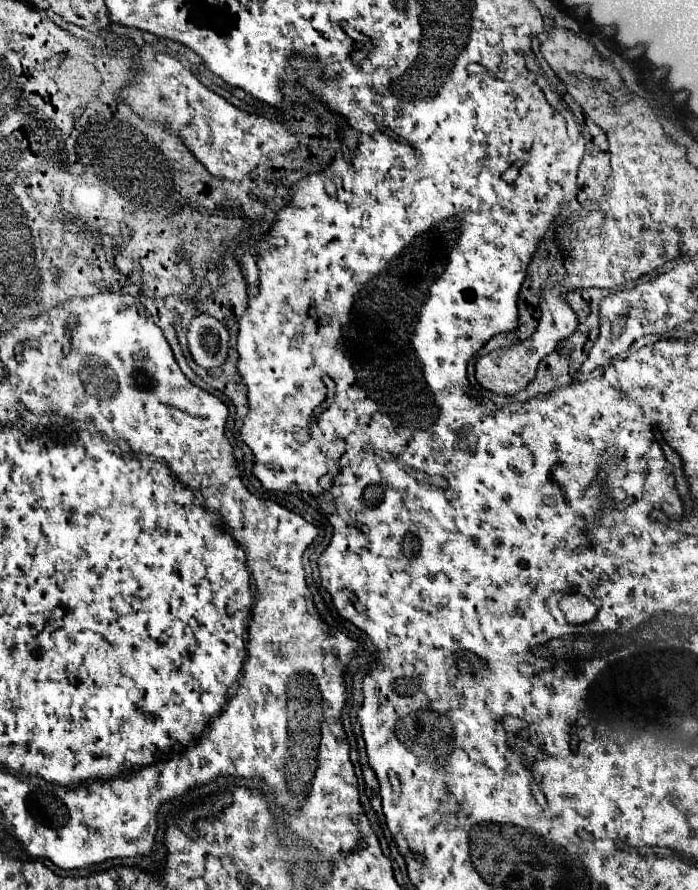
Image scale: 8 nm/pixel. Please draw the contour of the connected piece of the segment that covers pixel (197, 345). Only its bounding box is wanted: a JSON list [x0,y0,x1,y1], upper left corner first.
[188,314,228,368]

